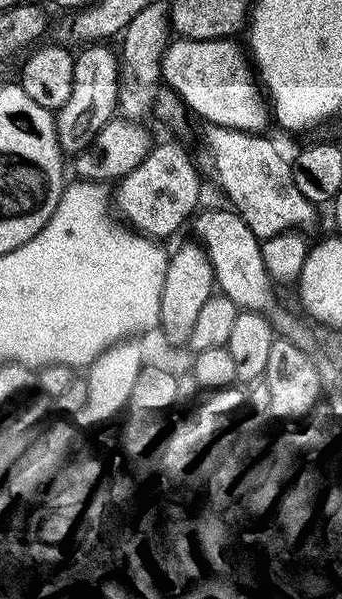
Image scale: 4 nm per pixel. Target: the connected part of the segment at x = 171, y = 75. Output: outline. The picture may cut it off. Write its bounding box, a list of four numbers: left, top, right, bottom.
[161,38,271,132]

